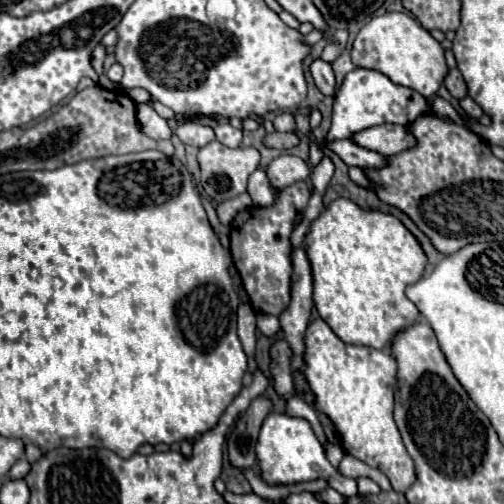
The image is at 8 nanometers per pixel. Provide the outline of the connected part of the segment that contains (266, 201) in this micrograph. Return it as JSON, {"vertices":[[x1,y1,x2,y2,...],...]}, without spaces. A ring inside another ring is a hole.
{"vertices":[[257,169,251,177,249,177,249,187,247,187,253,205,255,207,269,207,277,201,279,197,279,189,273,187,267,179,267,173,263,169]]}

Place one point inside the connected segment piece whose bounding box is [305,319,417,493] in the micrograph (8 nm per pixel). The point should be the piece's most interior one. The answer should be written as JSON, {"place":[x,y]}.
{"place":[355,386]}

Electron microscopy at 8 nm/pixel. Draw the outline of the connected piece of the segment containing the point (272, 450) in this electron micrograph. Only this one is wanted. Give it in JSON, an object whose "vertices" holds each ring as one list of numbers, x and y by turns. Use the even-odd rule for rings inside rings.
{"vertices":[[269,413,265,417,261,433,259,433,257,459,259,459,261,477,269,485,303,483,303,481,313,481,317,477,325,477,331,483,331,487,337,489,339,493,343,493,347,497,357,495,357,481,343,477,341,473,337,473,331,467,311,423,301,417,293,417,289,413]]}

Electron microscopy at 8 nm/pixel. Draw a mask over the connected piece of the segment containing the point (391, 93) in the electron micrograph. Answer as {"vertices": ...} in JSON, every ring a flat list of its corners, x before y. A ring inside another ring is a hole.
{"vertices":[[355,67,351,73,347,73,345,81,341,83,335,103,333,103,333,123,325,137,325,143,331,143,335,139,351,139,355,133,383,125,383,123,399,123,399,125,411,125,419,115,427,113,429,105,427,99,403,85,393,83,387,75,375,71,375,69,363,69]]}

